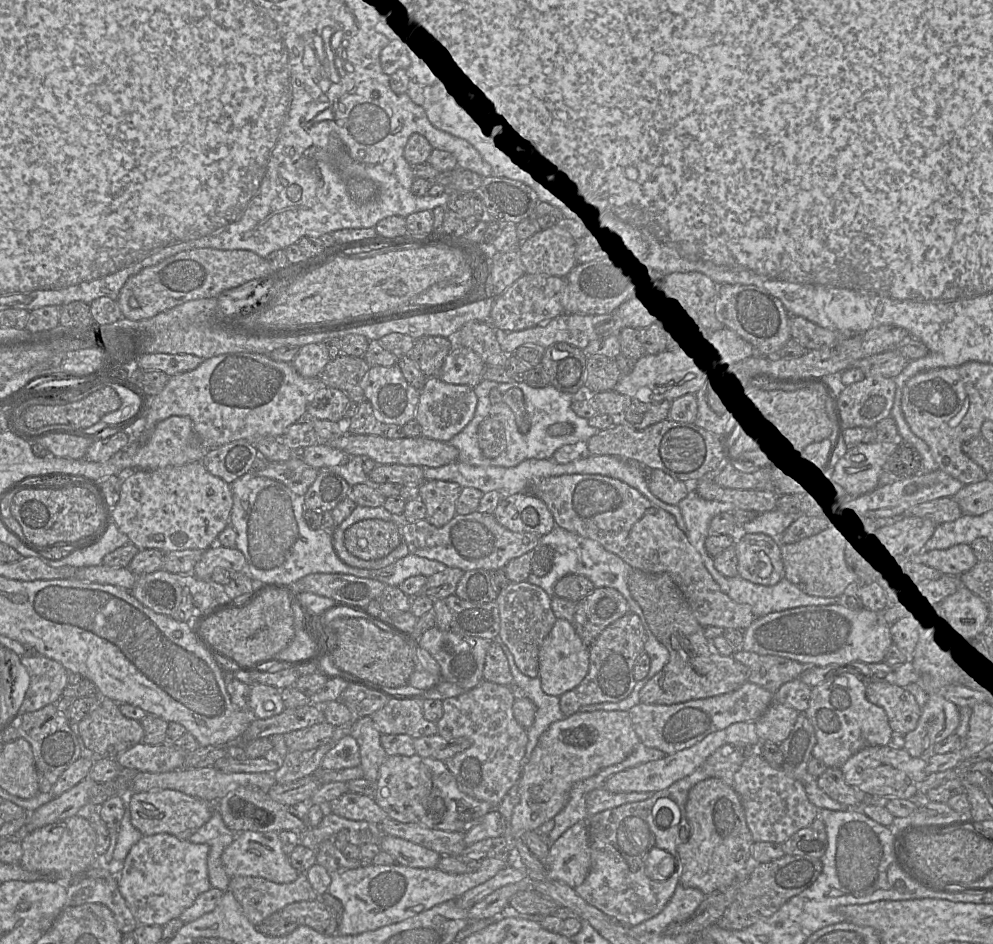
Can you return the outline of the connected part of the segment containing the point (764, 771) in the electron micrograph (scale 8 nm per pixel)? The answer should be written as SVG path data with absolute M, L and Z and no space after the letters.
M758 750L749 755L734 774L733 788L741 800L754 842L782 844L818 817L819 808L809 801L804 782L771 767Z

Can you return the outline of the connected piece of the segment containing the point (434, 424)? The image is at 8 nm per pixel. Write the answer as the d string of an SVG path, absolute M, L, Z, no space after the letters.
M438 376L427 377L420 392L414 419L421 427L421 435L429 439L449 442L473 418L477 397L473 388L443 382Z

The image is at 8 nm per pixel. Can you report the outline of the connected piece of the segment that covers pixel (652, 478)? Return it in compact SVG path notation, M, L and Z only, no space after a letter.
M659 469L648 470L647 484L655 497L670 505L677 505L691 490L690 483L675 479Z

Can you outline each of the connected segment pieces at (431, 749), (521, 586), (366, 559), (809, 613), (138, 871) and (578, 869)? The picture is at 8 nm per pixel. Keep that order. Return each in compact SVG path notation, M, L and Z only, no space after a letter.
M437 733L431 736L415 738L413 744L415 754L445 761L468 749L472 745L472 741L466 737L445 739Z
M523 581L510 582L495 600L500 619L498 638L512 653L518 669L532 678L539 676L539 651L557 619L551 609L551 597L539 586Z
M357 505L340 525L334 527L331 536L334 550L345 564L368 570L386 567L382 559L403 542L400 519L383 506L365 507Z
M839 604L801 606L773 612L756 618L744 631L741 649L760 655L775 655L796 660L806 666L827 666L851 662L879 663L892 645L890 626L883 620L883 611L875 612L861 607L848 609Z
M159 833L142 838L134 844L118 866L119 891L138 925L164 926L179 918L196 898L208 891L207 844L196 844Z
M588 820L577 822L550 844L545 868L550 879L572 888L584 882L591 868Z

